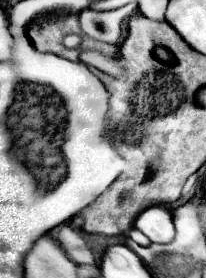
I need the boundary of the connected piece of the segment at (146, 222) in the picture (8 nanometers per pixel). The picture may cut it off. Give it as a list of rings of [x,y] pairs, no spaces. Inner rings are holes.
[[[156,205],[146,209],[134,223],[152,243],[170,243],[174,239],[174,223],[168,209]]]

